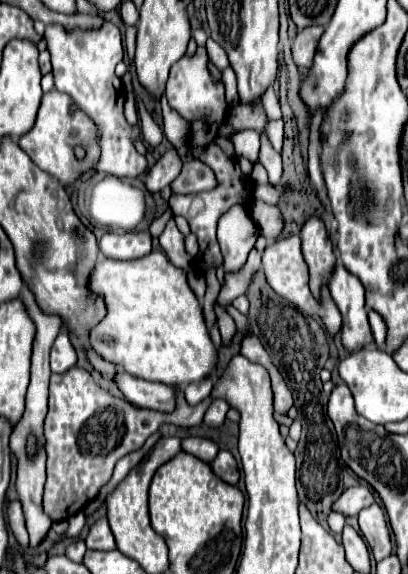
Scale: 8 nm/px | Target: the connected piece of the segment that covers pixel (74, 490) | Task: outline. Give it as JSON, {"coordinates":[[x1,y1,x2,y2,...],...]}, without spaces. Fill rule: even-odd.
{"coordinates":[[71,368,65,374,51,374,49,414,45,420,47,438,47,482,43,492,43,512,61,522,85,508,111,478,117,460,139,450,161,422,177,426,197,426,203,422,211,398,197,406,189,406,183,392,177,394,177,410,171,414,135,408,107,392,103,392,83,368]]}

